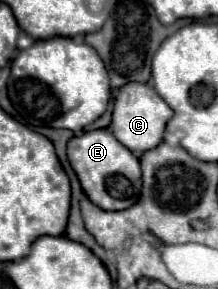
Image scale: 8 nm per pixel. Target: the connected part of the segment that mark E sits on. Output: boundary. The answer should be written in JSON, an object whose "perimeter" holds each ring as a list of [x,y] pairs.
{"perimeter":[[[110,129],[86,131],[84,135],[76,135],[68,143],[68,161],[76,171],[80,185],[88,199],[104,211],[122,211],[132,207],[142,189],[142,171],[138,157],[120,145]]]}

